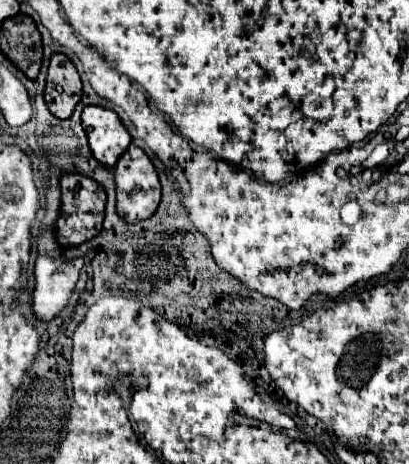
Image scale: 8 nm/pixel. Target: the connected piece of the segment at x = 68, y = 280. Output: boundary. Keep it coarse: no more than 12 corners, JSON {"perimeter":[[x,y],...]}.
{"perimeter":[[39,256],[33,312],[51,320],[67,304],[83,258]]}

